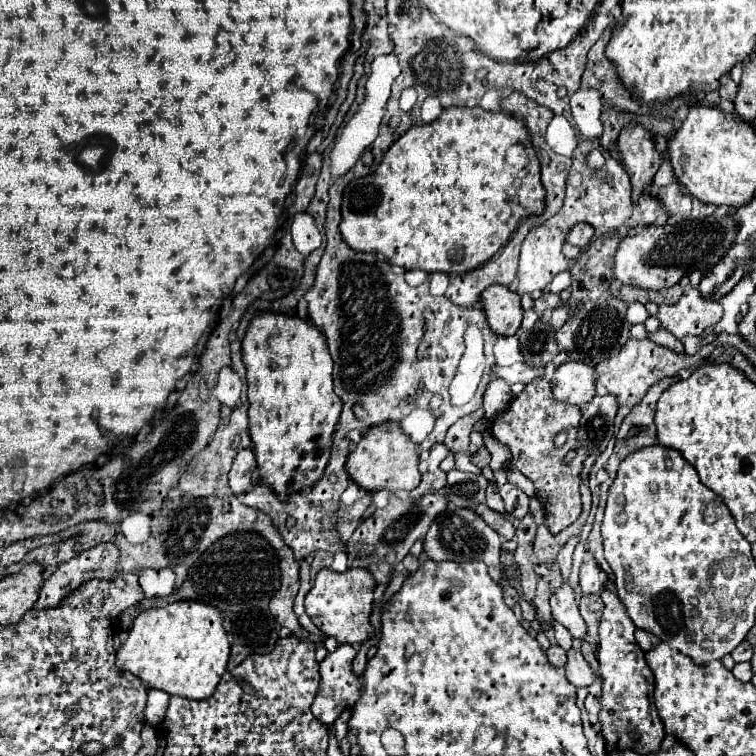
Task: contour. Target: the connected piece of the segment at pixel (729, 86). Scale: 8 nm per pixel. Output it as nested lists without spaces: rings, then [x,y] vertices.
[[[729,76],[721,78],[721,88],[719,88],[719,94],[721,94],[721,98],[723,98],[723,100],[735,100],[735,94],[737,94],[737,84],[735,84]]]

